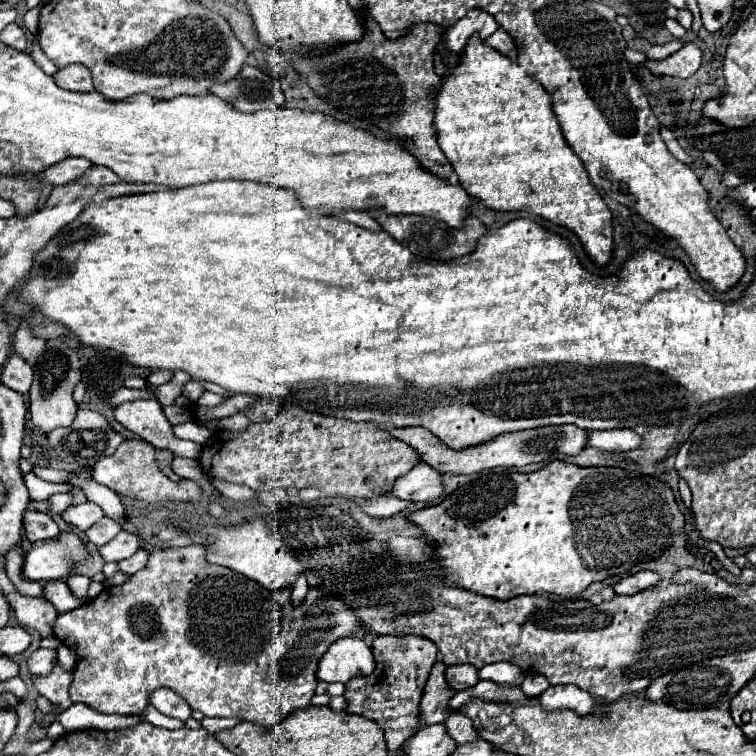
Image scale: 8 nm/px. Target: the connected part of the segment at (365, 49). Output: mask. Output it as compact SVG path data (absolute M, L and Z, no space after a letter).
M368 18L362 42L334 48L320 58L294 58L292 66L336 110L402 138L404 148L430 174L448 180L452 164L436 144L434 128L434 92L440 86L440 76L434 72L432 54L442 32L444 28L436 24L418 24L406 36L390 42L380 26Z

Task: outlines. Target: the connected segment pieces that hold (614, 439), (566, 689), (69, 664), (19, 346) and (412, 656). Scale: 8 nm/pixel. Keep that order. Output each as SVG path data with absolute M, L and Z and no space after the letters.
M618 428L618 430L590 430L588 432L588 446L598 448L598 450L634 450L642 444L642 436L626 430L626 428Z
M550 686L544 694L538 696L544 708L548 710L560 710L570 708L578 714L592 714L598 700L594 700L586 690L578 690L578 686Z
M62 644L56 652L58 652L60 662L64 662L64 668L70 672L74 668L74 664L76 664L76 648L70 648L70 646Z
M22 322L20 328L16 330L16 338L14 338L14 352L22 354L30 364L34 364L38 360L38 356L44 350L46 340L44 338L36 338L32 334L32 326L28 322Z
M376 636L370 648L374 652L376 668L370 676L356 676L346 682L346 712L376 720L384 728L388 752L394 754L406 738L414 736L422 728L420 700L432 664L436 662L438 648L434 642L426 642L424 638L414 636Z

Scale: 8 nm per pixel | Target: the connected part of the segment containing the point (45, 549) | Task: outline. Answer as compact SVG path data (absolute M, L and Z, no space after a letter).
M62 534L54 540L38 540L24 556L22 576L34 582L62 580L74 564L88 560L88 550L74 534Z

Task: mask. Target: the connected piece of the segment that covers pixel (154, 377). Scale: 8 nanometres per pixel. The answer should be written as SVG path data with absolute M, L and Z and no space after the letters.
M156 370L156 372L152 372L148 378L146 378L146 382L150 384L150 386L160 386L166 384L166 382L170 382L172 380L172 376L174 376L174 372L170 370Z

